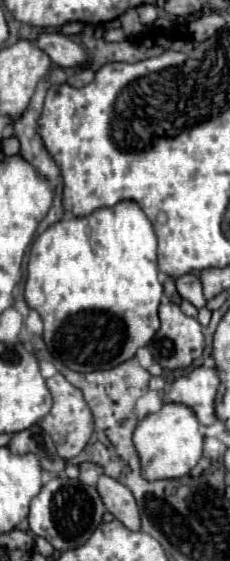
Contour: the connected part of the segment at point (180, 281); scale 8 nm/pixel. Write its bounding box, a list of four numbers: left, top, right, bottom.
[177,274,207,308]

